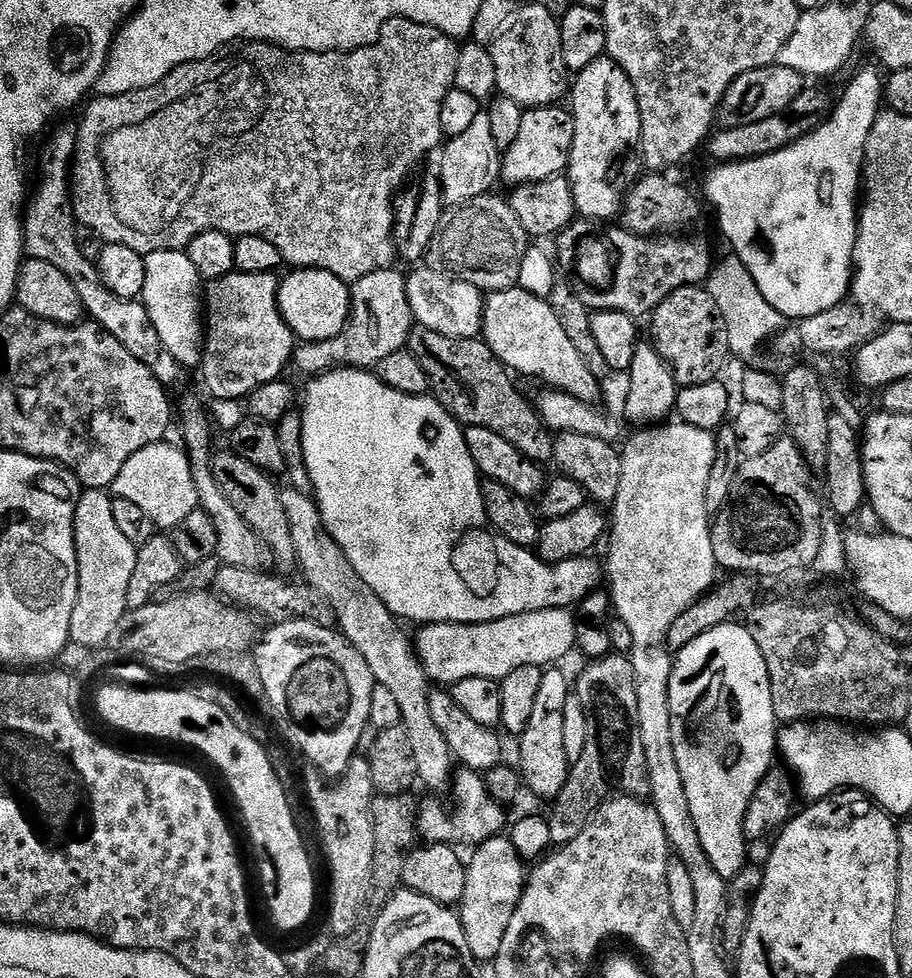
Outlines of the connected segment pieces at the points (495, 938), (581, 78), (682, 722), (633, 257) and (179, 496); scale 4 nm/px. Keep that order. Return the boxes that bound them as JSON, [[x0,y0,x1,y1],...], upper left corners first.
[[458,834,526,962],[566,58,642,221],[670,622,778,882],[582,230,696,318],[110,443,200,530]]

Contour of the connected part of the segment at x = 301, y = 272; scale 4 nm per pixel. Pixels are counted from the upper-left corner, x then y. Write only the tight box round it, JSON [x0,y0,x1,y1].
[278,268,352,344]

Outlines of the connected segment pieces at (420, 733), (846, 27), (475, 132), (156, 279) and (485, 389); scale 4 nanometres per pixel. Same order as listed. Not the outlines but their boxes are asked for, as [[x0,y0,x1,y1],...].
[[280,486,454,789],[778,2,858,78],[438,110,502,205],[142,250,204,370],[406,326,553,460]]

